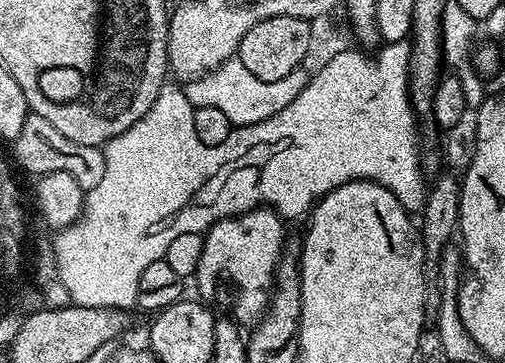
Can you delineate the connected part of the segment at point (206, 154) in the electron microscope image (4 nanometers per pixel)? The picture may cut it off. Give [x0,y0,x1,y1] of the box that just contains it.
[54,41,429,312]

